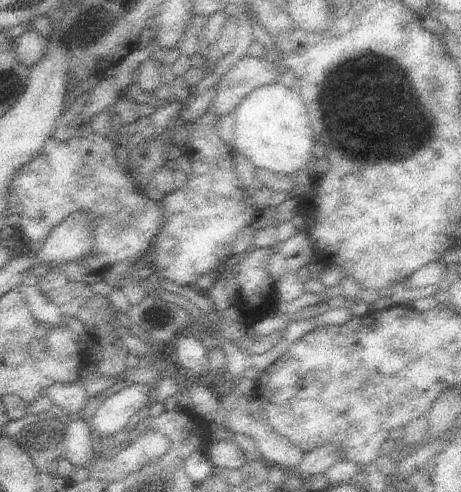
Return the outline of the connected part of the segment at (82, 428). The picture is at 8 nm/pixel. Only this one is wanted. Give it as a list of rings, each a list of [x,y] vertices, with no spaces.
[[[84,418],[67,420],[66,424],[70,426],[64,430],[64,436],[62,436],[62,444],[66,449],[65,456],[78,468],[86,466],[90,469],[96,452],[91,428]]]

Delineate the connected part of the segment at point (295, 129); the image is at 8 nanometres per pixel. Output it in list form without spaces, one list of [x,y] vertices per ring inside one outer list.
[[[277,82],[258,88],[250,96],[246,96],[236,108],[234,148],[237,150],[237,157],[248,164],[250,169],[256,166],[256,169],[266,168],[270,172],[290,174],[296,178],[304,175],[306,170],[311,170],[314,134],[300,94],[288,90],[282,82]]]

